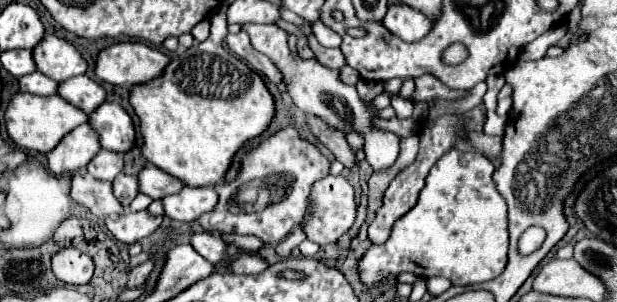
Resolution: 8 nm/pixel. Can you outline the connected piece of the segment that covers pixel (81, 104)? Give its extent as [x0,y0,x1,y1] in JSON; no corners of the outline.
[57,75,107,115]

